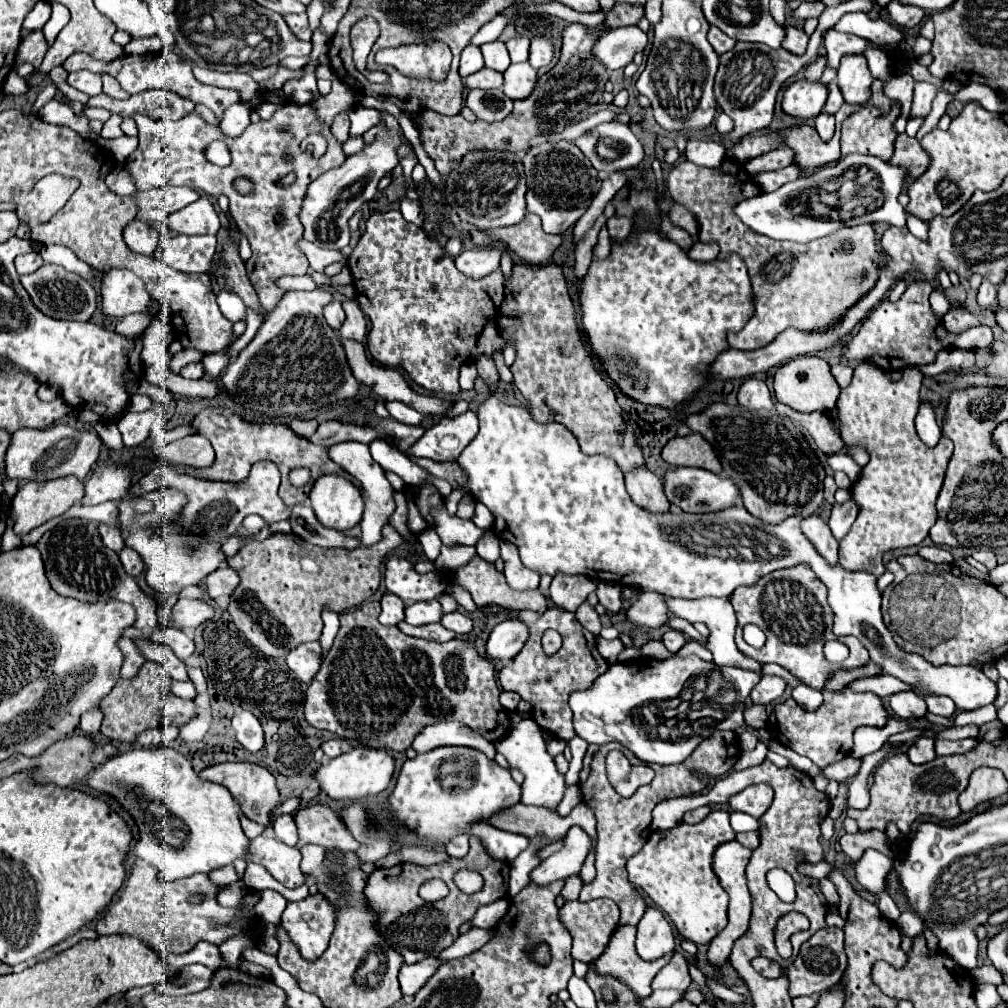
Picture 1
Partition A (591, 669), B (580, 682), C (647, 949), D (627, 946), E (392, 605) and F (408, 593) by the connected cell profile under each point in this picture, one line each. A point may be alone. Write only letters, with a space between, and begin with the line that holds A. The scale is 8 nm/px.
A B
C
D
E
F

